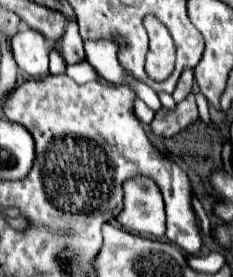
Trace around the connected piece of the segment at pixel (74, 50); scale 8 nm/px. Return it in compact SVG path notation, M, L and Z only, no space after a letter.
M67 18L67 30L65 30L65 36L59 42L59 50L61 50L67 64L77 64L77 62L85 60L83 40L79 36L75 18Z

